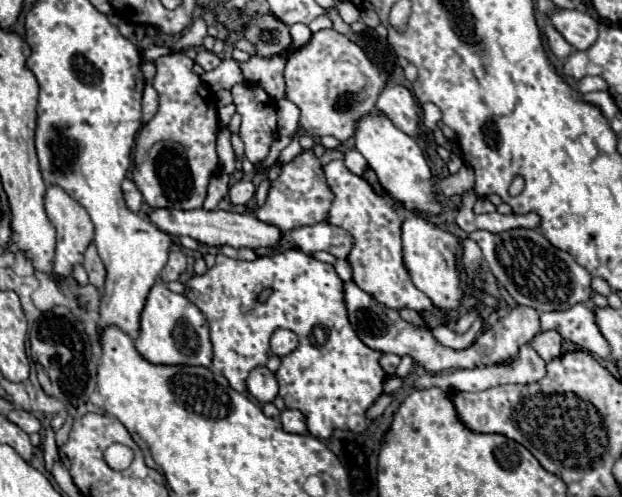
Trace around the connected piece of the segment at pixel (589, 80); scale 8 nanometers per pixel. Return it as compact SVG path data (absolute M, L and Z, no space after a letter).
M584 77L578 81L578 91L584 95L584 93L590 93L590 91L606 91L606 81L600 79L600 77Z

